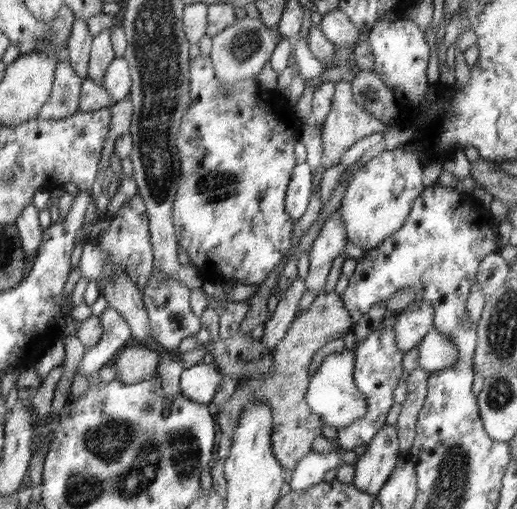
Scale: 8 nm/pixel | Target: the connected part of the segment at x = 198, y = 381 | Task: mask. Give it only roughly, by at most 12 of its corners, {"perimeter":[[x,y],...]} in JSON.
{"perimeter":[[214,364],[183,371],[181,395],[212,407],[222,374]]}

